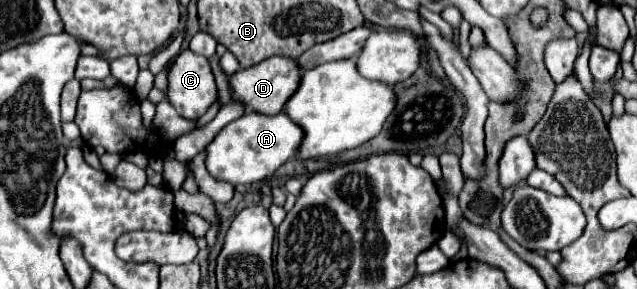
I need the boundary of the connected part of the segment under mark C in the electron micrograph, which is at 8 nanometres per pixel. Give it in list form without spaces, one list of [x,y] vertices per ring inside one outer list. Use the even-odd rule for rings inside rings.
[[[182,49],[168,71],[166,97],[188,119],[202,117],[216,101],[216,83],[210,61],[190,49]]]

